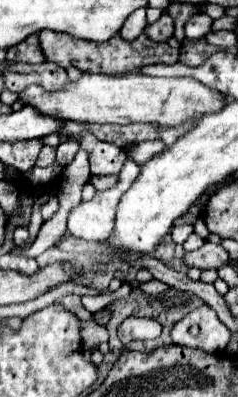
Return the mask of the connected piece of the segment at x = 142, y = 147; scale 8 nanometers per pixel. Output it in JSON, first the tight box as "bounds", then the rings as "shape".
{"bounds":[131,139,165,165],"shape":[[[153,139],[153,141],[141,141],[141,143],[135,143],[133,149],[131,149],[131,157],[135,157],[135,163],[137,165],[143,165],[153,153],[159,153],[163,151],[165,143],[161,139]]]}

